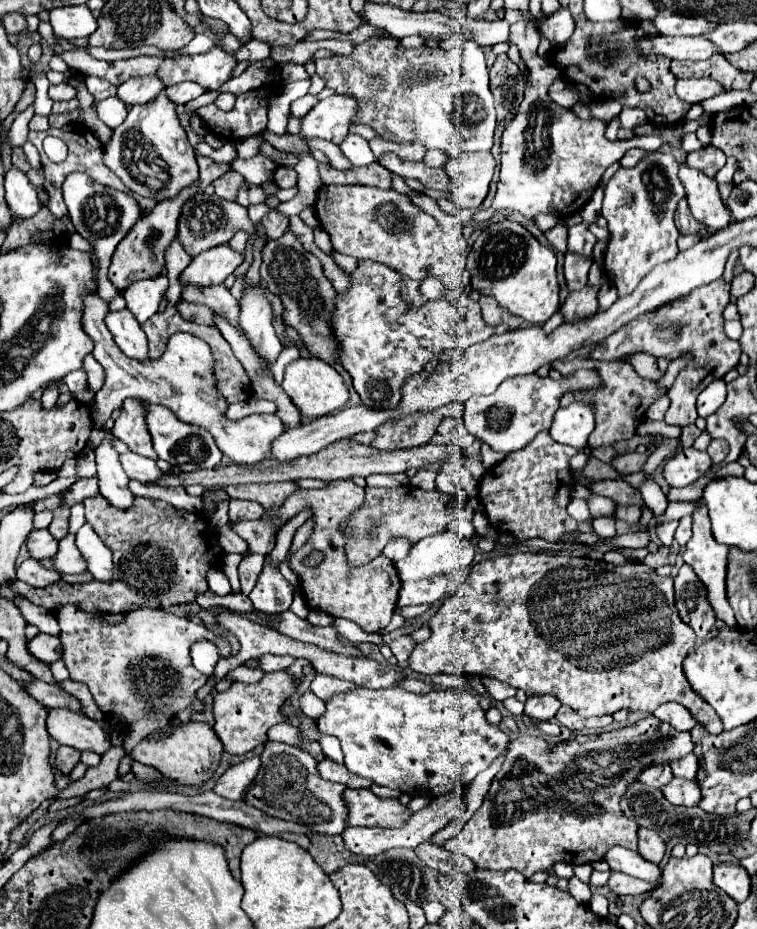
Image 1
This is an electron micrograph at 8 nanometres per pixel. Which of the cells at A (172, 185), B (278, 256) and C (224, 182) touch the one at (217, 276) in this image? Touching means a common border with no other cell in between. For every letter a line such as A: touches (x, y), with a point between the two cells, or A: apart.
A: apart
B: apart
C: apart

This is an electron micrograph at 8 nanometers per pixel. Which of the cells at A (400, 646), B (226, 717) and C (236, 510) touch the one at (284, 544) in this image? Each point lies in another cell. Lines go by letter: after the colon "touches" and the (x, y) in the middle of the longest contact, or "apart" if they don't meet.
A: apart
B: apart
C: apart

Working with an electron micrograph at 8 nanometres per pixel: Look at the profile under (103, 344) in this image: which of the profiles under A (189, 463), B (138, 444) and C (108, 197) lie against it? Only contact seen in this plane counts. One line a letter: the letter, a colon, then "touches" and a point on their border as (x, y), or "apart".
A: touches (189, 423)
B: touches (131, 397)
C: touches (101, 297)

